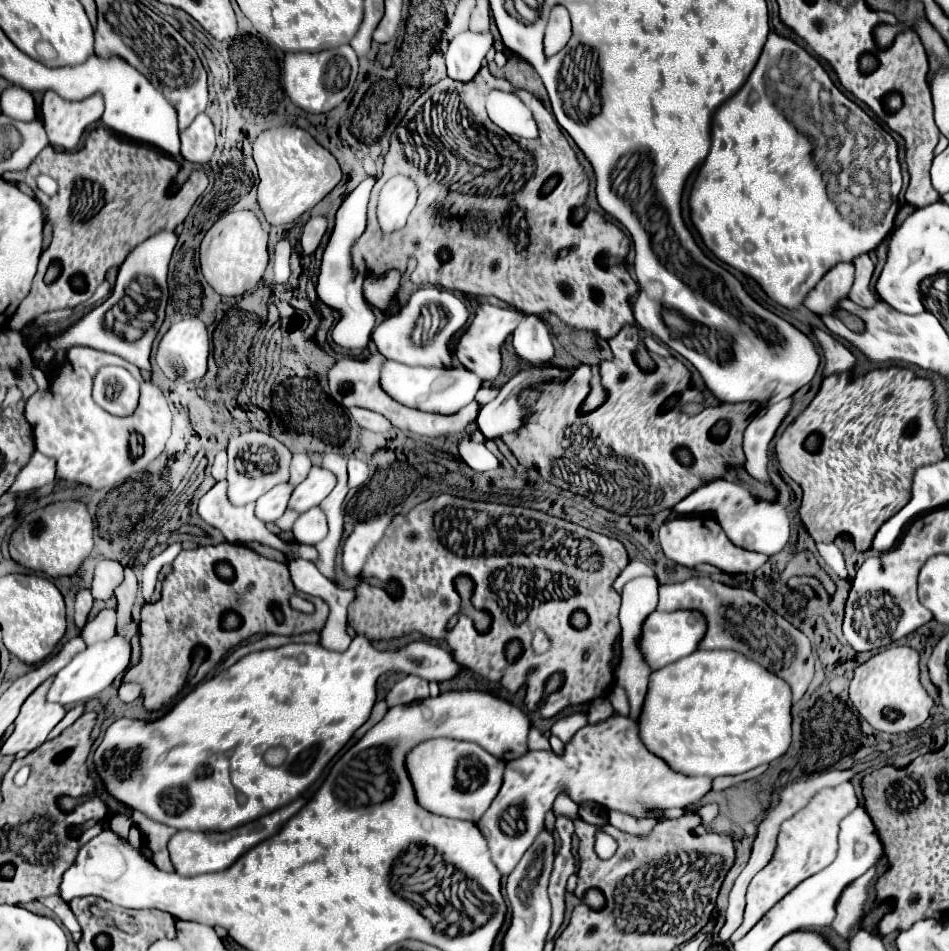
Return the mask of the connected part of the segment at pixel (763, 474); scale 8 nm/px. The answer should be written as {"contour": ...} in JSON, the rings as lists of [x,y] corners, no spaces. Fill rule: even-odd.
{"contour":[[[791,398],[757,414],[745,430],[745,440],[743,440],[743,448],[745,448],[745,456],[747,456],[745,470],[761,484],[769,484],[767,448],[769,448],[769,442],[771,442],[775,430],[779,428],[781,420],[787,416],[789,408],[791,408]]]}

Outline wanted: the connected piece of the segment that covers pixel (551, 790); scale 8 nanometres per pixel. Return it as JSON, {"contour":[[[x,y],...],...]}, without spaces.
{"contour":[[[609,716],[597,724],[587,724],[575,732],[575,736],[565,744],[563,754],[555,754],[553,750],[529,750],[523,756],[505,764],[505,776],[499,794],[481,816],[481,834],[485,836],[491,852],[491,860],[503,876],[509,876],[517,866],[521,856],[535,842],[537,834],[543,830],[545,814],[551,810],[557,794],[567,794],[573,802],[593,802],[603,808],[603,812],[621,812],[629,814],[637,820],[643,818],[659,818],[661,812],[671,808],[687,808],[689,804],[699,802],[711,790],[709,776],[685,776],[671,770],[661,758],[653,756],[641,742],[635,720],[623,716]]]}

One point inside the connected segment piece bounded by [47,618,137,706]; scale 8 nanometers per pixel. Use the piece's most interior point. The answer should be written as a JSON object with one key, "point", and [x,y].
{"point":[93,669]}

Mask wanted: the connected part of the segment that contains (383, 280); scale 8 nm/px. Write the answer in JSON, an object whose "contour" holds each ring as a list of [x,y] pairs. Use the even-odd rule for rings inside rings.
{"contour":[[[389,270],[377,278],[365,278],[363,282],[365,300],[383,312],[389,310],[389,306],[393,304],[399,292],[399,280],[401,280],[401,274],[397,270]]]}

